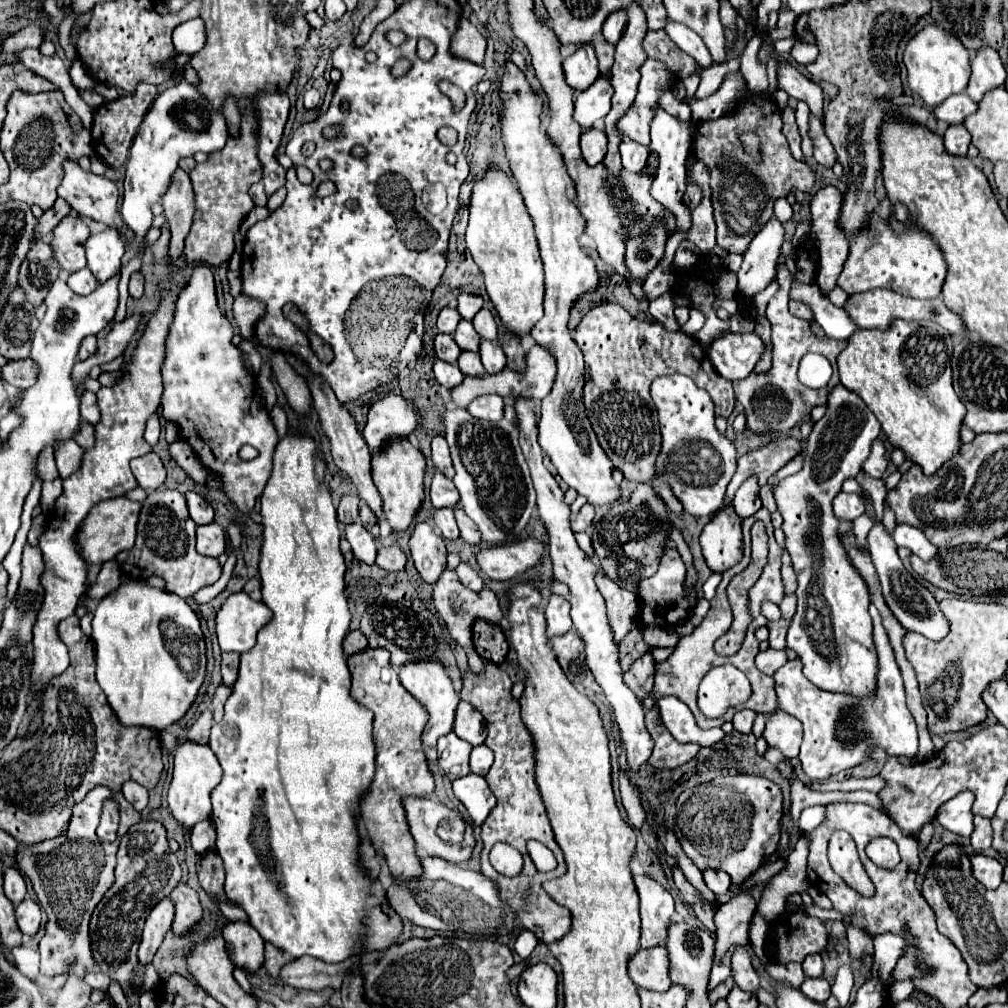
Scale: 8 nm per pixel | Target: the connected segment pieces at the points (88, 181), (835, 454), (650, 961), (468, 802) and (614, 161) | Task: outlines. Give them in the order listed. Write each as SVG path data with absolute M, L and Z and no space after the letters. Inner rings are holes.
M66 159L64 163L64 179L62 179L62 185L58 187L58 197L62 197L66 203L70 203L70 207L98 223L104 223L108 227L116 227L120 231L122 237L126 237L128 241L134 239L134 233L126 227L126 223L122 223L122 215L118 211L118 187L114 181L110 181L108 177L102 177L102 175L94 175L94 173L86 173L76 161L72 159Z
M838 383L828 395L824 417L814 423L812 431L816 433L812 433L808 441L808 457L804 459L802 469L780 481L774 491L778 511L784 517L782 529L786 533L786 549L792 557L794 571L798 575L798 611L788 629L788 647L798 653L804 665L804 675L818 689L856 697L870 697L876 691L878 653L874 651L872 623L868 613L868 587L858 575L858 571L850 565L850 559L838 537L840 523L832 511L832 499L840 493L842 483L846 479L852 479L862 471L862 463L868 459L874 439L878 439L880 435L880 423L876 415L866 407L866 403L858 395L854 395L854 391Z
M652 947L652 949L640 949L628 965L630 979L634 985L650 991L666 991L670 989L672 981L668 977L668 951L666 947Z
M468 773L466 777L456 779L454 783L454 795L464 803L468 809L472 821L476 827L482 825L482 821L490 815L492 807L496 805L496 797L490 791L486 779L482 775Z
M634 1L630 3L630 7L626 7L626 13L628 13L628 27L622 35L622 39L618 41L616 45L616 59L614 59L614 67L612 67L612 87L614 87L614 95L612 95L612 111L606 115L604 119L604 131L608 135L608 155L604 159L604 167L606 171L612 175L612 177L620 177L622 173L622 163L620 163L620 151L618 151L618 145L622 143L622 135L616 127L618 119L628 111L630 103L634 103L634 95L636 95L636 89L638 89L638 79L640 79L640 67L642 63L646 61L646 51L642 49L642 39L646 37L646 31L648 31L648 25L646 25L646 15L642 11L642 7Z

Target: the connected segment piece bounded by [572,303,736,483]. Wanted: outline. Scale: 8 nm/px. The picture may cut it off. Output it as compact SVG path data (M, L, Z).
M618 303L592 307L576 331L576 345L586 361L584 405L602 449L630 483L650 483L656 477L656 457L662 447L658 413L652 407L650 383L660 375L682 373L706 389L716 405L716 417L728 417L734 409L733 384L722 379L710 363L708 351L682 331L666 331L660 323L638 321Z

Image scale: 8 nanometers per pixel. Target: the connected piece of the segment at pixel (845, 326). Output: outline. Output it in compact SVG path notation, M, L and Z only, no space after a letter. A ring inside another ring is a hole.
M794 281L790 297L802 299L812 307L814 319L820 323L820 327L828 337L850 339L850 335L854 335L854 331L860 329L842 307L836 307L826 297L822 297L816 285L802 285Z

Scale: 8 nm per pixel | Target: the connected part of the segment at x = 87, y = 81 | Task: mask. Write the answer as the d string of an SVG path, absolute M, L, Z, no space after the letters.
M78 59L70 67L70 77L72 77L74 87L78 87L78 89L94 89L94 85L96 85L96 81L86 73L84 65Z

